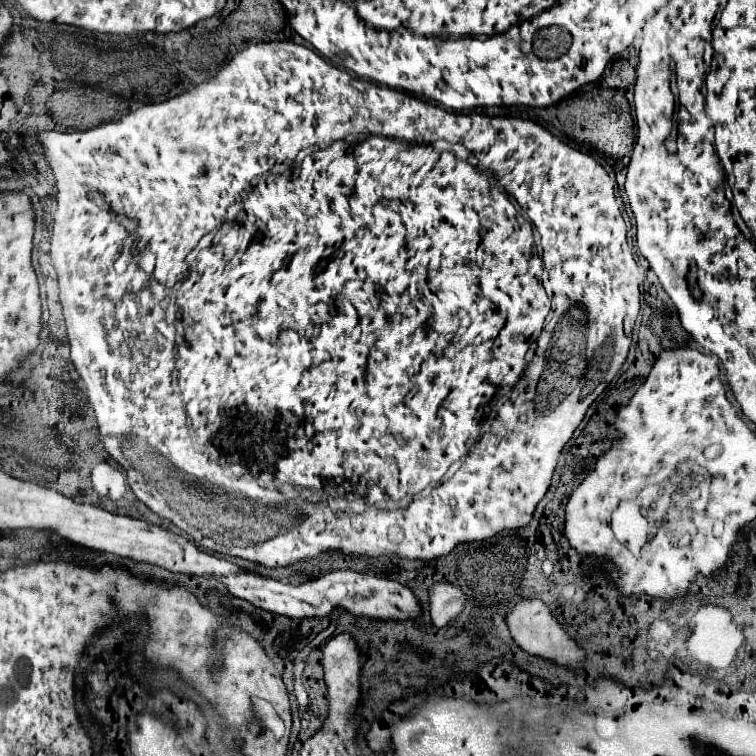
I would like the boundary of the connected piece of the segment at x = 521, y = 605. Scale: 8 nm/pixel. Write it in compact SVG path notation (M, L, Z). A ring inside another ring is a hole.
M521 599L505 617L505 623L509 627L511 637L517 641L521 649L525 649L531 655L539 655L543 659L555 661L559 665L577 669L583 661L583 651L575 645L575 641L561 629L557 619L553 617L551 609L541 599Z

